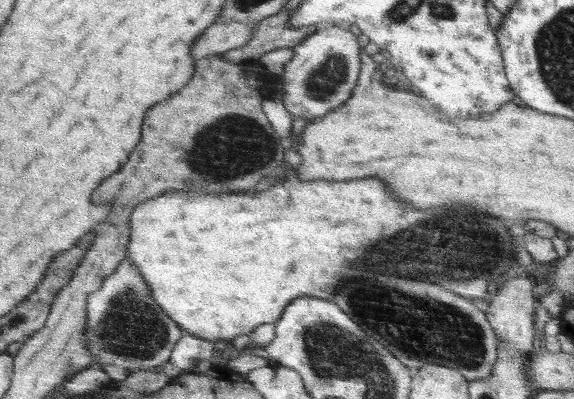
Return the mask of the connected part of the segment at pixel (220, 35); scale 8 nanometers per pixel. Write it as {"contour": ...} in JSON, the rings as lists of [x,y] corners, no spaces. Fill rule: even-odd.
{"contour":[[[233,20],[222,23],[214,22],[193,41],[194,44],[190,49],[191,57],[197,61],[244,45],[252,38],[253,28],[256,25],[257,23],[242,24]]]}

